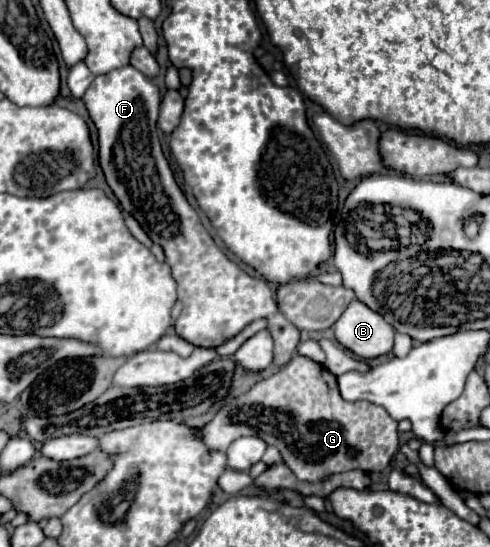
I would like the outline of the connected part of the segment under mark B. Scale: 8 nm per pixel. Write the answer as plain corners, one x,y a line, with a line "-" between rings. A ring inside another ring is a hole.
353,301
335,323
337,341
361,359
377,359
393,349
395,329
365,303

